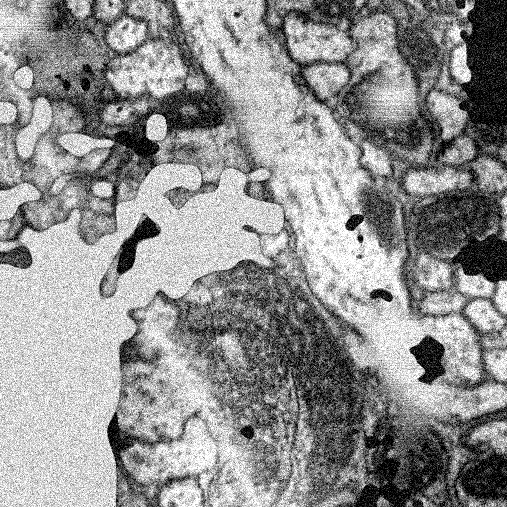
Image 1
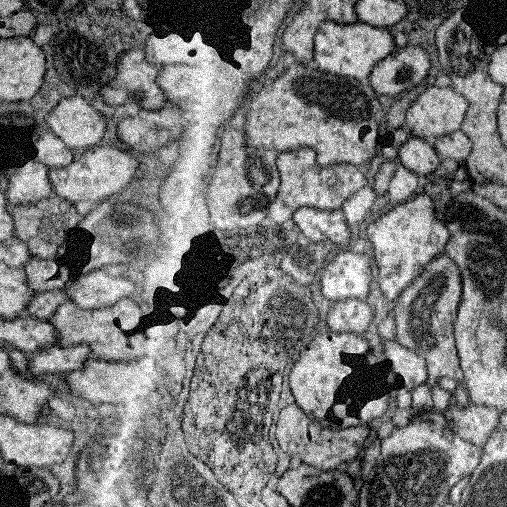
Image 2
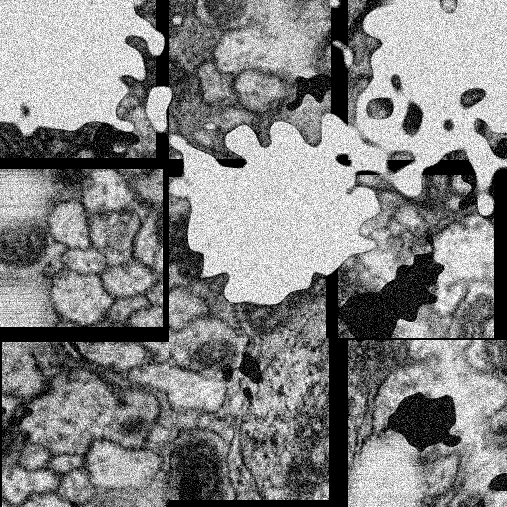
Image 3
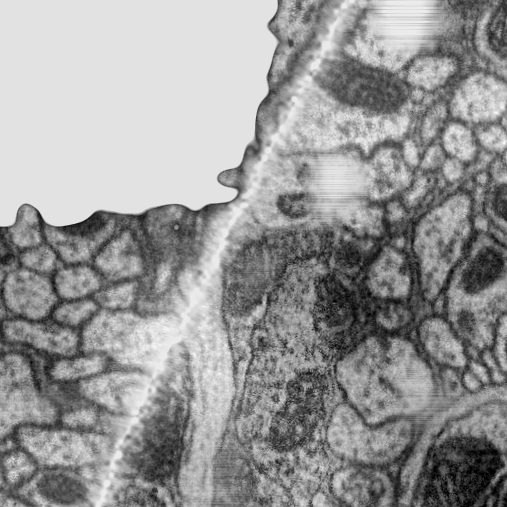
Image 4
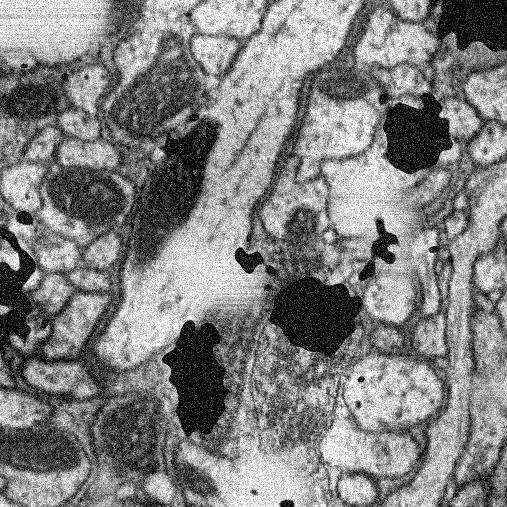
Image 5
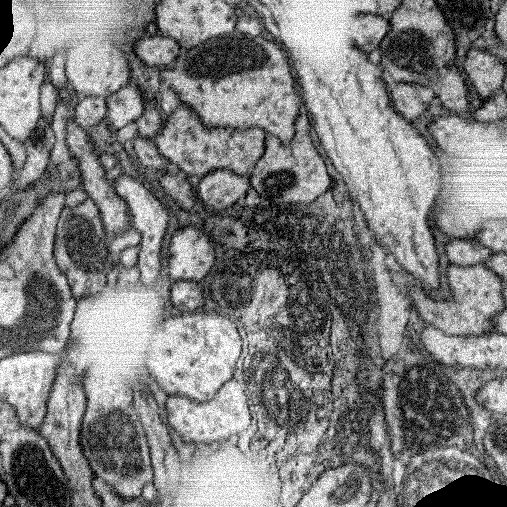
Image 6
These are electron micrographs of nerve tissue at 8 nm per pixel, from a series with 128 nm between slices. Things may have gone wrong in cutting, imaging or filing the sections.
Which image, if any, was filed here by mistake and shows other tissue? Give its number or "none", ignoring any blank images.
none

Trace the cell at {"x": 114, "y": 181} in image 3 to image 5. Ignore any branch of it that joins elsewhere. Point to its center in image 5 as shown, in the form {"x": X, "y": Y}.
{"x": 42, "y": 148}

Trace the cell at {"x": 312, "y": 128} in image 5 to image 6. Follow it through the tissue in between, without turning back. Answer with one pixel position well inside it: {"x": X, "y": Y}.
{"x": 238, "y": 82}

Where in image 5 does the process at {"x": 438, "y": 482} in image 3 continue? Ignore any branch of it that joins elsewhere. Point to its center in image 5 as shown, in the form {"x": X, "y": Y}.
{"x": 389, "y": 455}

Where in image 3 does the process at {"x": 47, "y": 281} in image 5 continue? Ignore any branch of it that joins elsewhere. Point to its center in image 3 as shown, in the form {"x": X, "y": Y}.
{"x": 125, "y": 308}

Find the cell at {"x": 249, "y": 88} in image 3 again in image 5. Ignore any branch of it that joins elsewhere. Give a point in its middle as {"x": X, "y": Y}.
{"x": 216, "y": 53}

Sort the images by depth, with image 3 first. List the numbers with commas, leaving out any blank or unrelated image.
3, 2, 4, 6, 1, 5

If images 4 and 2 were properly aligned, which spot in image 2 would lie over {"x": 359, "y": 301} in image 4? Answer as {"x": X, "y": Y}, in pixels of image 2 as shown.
{"x": 308, "y": 303}

